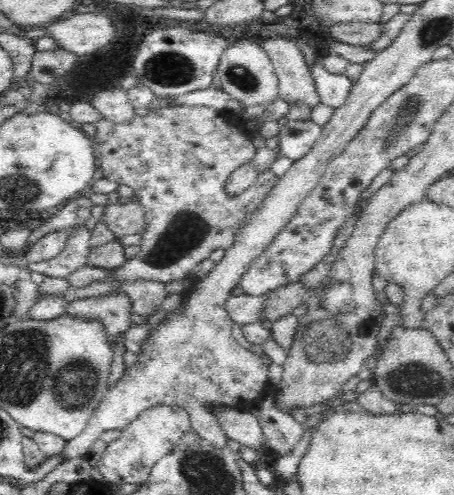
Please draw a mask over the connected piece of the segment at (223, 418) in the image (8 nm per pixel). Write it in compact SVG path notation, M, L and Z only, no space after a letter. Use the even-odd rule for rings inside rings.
M222 405L213 407L213 415L228 439L232 439L241 446L252 448L264 457L267 453L263 430L258 417L251 411L240 411L235 407Z

